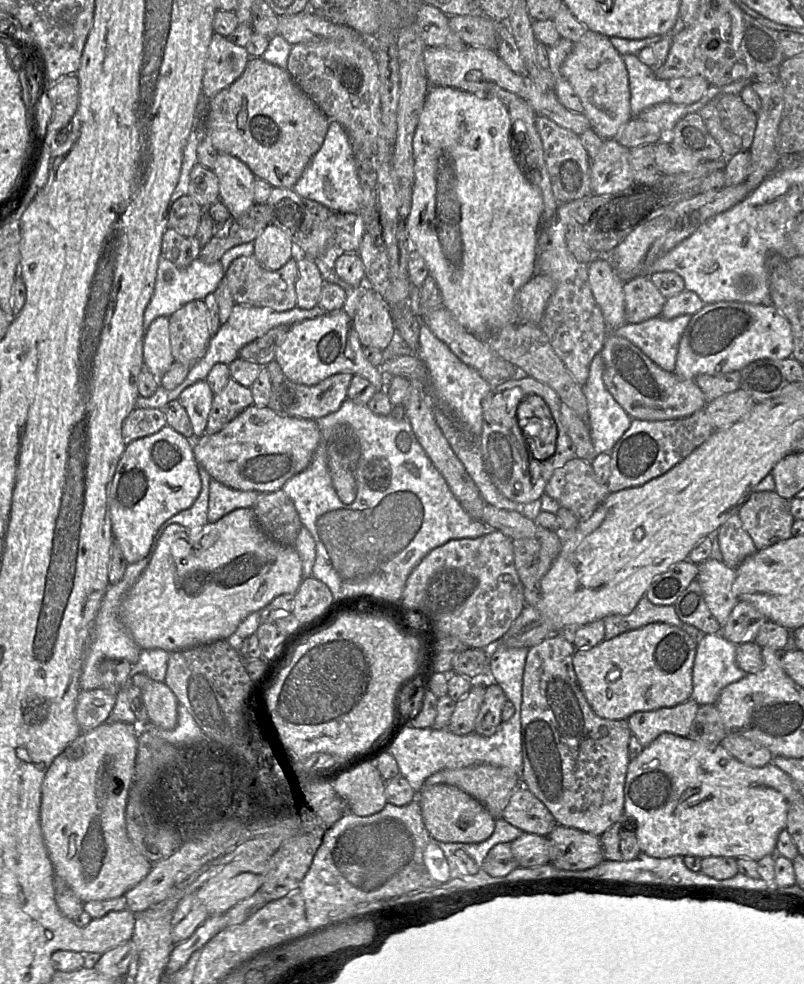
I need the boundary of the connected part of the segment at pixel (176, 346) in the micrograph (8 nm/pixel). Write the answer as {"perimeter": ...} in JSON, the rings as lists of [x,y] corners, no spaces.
{"perimeter":[[[194,300],[169,317],[174,362],[193,367],[206,354],[212,338],[210,313],[203,300]]]}

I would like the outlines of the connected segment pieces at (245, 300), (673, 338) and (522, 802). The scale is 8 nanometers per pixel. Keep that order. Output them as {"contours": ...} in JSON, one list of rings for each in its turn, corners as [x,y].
{"contours":[[[[301,254],[295,255],[293,258],[291,258],[284,266],[282,266],[280,269],[276,271],[271,271],[265,268],[262,264],[259,263],[259,261],[256,259],[254,255],[252,256],[241,256],[237,259],[235,259],[231,265],[229,266],[228,270],[225,273],[225,279],[228,283],[228,286],[231,290],[231,294],[234,298],[234,301],[237,304],[245,305],[245,306],[251,306],[251,307],[262,307],[262,308],[269,308],[275,311],[289,311],[295,307],[297,307],[297,296],[296,296],[296,281],[298,277],[298,265],[297,265],[297,256],[301,256]]],[[[689,314],[672,319],[658,316],[640,323],[626,322],[609,332],[632,342],[663,370],[674,372],[679,342],[691,317]]],[[[521,785],[512,794],[501,818],[525,833],[539,836],[548,836],[558,825],[547,807]]]]}

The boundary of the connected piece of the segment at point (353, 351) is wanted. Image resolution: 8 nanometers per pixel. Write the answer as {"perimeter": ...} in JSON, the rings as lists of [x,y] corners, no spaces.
{"perimeter":[[[343,308],[291,326],[276,351],[275,361],[285,379],[297,384],[312,386],[332,375],[350,373],[366,378],[377,392],[384,391],[382,373],[365,358],[352,318]]]}

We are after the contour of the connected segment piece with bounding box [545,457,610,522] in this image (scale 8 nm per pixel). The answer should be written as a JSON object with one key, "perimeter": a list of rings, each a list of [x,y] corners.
{"perimeter":[[[574,457],[553,472],[545,493],[582,522],[591,517],[610,491],[598,480],[590,463]]]}

